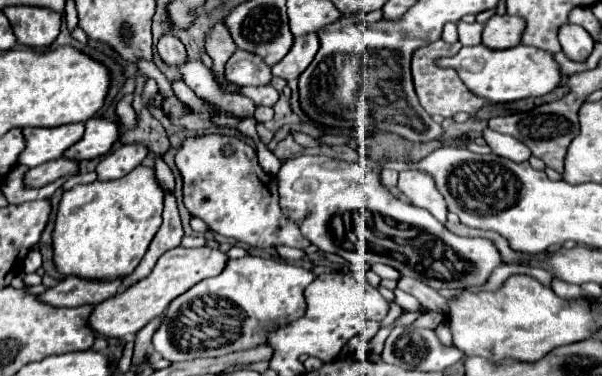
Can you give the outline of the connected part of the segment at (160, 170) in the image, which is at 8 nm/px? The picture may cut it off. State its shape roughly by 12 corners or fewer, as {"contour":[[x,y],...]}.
{"contour":[[156,158],[155,176],[161,187],[174,192],[175,179],[169,166]]}

